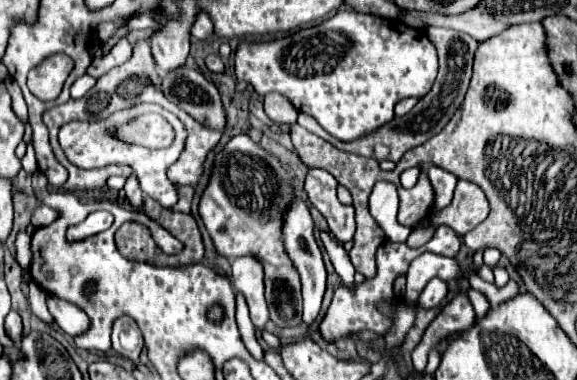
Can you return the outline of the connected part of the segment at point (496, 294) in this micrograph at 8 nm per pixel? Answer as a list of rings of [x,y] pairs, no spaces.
[[[469,275],[469,283],[471,283],[473,289],[481,291],[487,297],[491,307],[497,307],[499,303],[505,303],[505,301],[513,299],[519,293],[519,285],[513,279],[509,279],[509,283],[505,287],[501,287],[501,289],[495,283],[487,283],[477,275]]]

